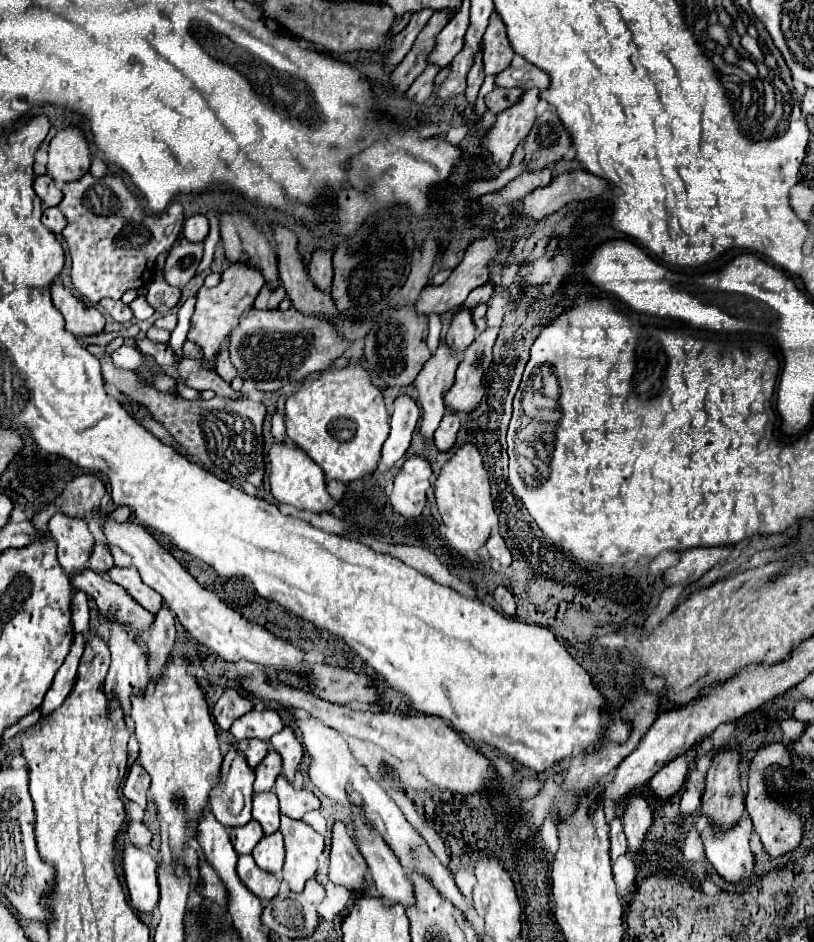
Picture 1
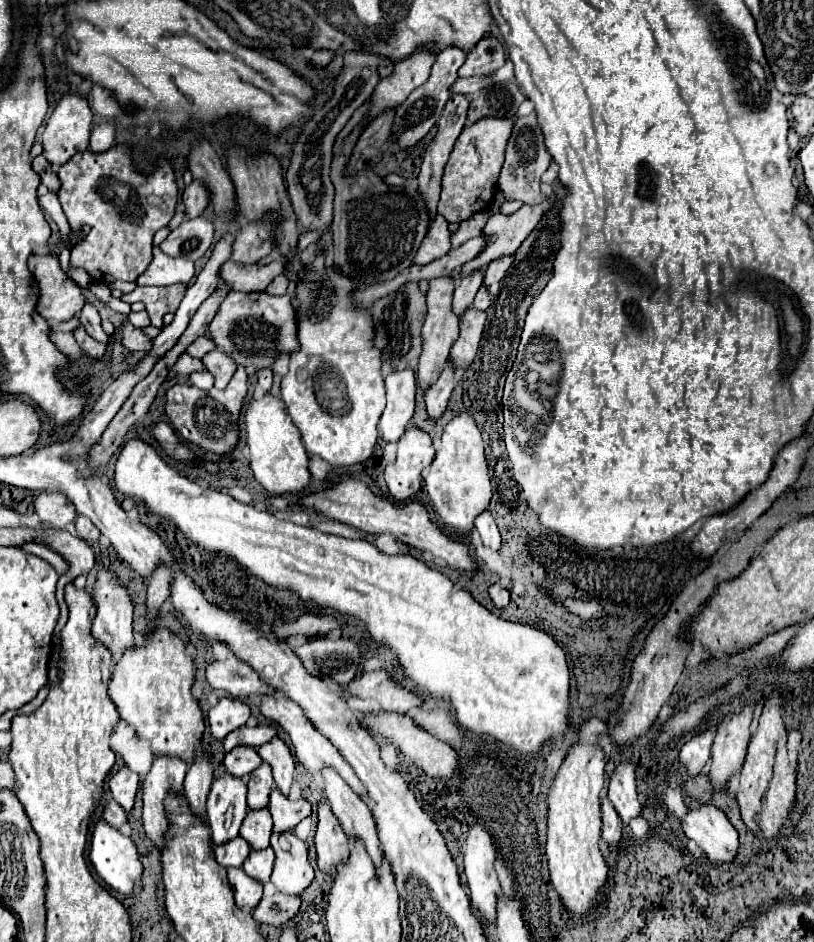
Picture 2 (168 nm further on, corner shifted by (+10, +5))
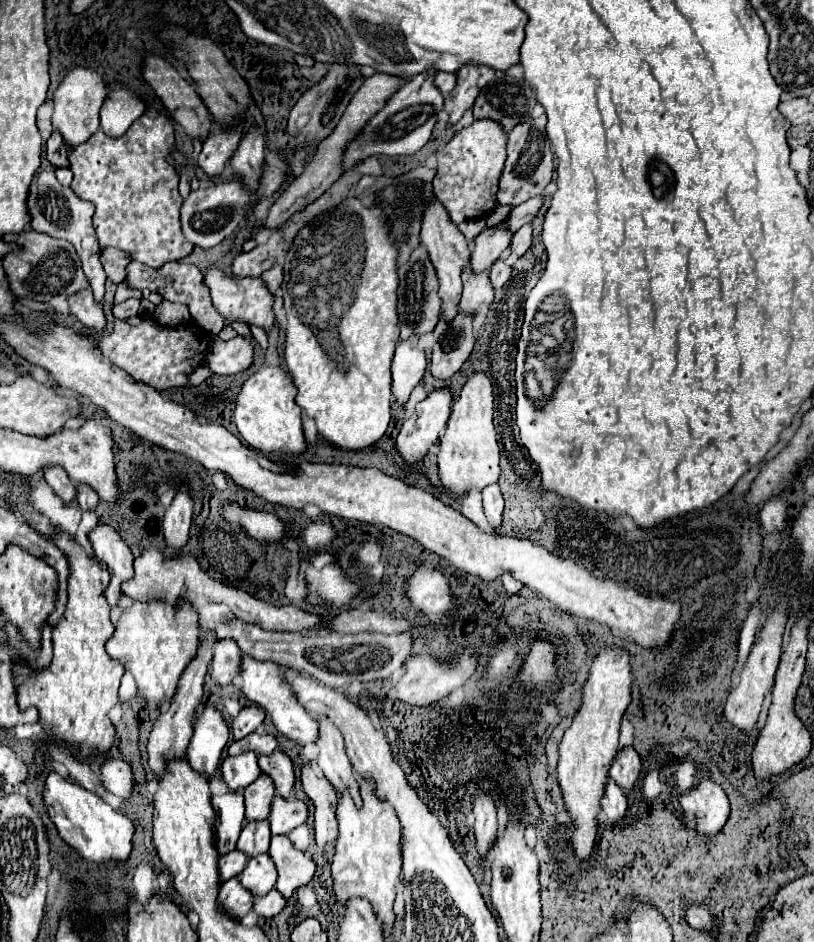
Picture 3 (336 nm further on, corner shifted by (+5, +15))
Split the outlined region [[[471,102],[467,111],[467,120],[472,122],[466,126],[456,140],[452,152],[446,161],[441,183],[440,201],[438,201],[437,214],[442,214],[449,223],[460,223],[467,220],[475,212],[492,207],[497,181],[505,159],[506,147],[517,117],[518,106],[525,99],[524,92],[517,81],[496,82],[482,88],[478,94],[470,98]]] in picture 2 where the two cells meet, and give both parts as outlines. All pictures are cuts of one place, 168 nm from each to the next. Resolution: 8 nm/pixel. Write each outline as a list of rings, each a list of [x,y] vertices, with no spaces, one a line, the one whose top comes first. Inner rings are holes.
[[[514,80],[489,84],[470,99],[467,120],[474,123],[484,117],[516,118],[518,106],[525,99],[525,95]]]
[[[484,117],[466,126],[456,140],[452,152],[446,161],[441,183],[440,201],[438,201],[437,214],[442,214],[449,223],[460,223],[467,220],[475,212],[492,207],[497,181],[505,159],[506,147],[514,127],[515,117]]]

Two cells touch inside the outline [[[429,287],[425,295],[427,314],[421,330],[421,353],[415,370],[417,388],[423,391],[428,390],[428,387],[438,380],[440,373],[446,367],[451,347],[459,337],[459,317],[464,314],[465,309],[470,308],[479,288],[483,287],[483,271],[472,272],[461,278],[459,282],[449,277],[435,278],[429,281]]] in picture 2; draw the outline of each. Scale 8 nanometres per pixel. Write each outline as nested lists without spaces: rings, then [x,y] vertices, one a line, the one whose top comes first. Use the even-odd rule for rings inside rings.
[[[483,271],[472,272],[456,282],[452,299],[452,313],[461,317],[465,309],[470,308],[480,287],[483,287]]]
[[[449,277],[435,278],[429,281],[427,299],[427,314],[421,330],[421,353],[415,370],[417,388],[428,390],[432,383],[438,380],[440,373],[449,361],[449,355],[453,343],[459,337],[459,317],[452,313],[452,299],[456,281]]]

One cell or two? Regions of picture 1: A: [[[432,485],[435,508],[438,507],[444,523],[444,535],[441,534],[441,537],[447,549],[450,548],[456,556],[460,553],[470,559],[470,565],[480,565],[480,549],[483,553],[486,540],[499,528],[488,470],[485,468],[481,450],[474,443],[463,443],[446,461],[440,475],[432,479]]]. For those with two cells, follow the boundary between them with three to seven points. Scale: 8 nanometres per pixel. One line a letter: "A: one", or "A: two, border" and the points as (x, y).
A: one

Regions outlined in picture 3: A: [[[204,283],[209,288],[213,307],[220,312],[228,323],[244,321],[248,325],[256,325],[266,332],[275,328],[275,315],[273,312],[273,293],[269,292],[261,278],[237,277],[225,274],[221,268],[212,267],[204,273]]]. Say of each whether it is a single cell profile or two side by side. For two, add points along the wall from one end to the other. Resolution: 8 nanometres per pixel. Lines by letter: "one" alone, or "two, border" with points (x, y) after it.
A: one

